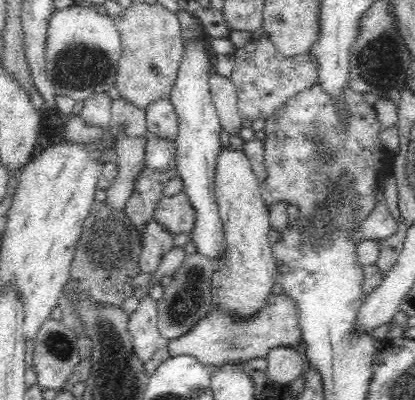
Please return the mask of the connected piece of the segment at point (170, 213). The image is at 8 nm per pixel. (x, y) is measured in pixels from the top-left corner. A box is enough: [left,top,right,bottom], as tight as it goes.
[154,191,196,236]

